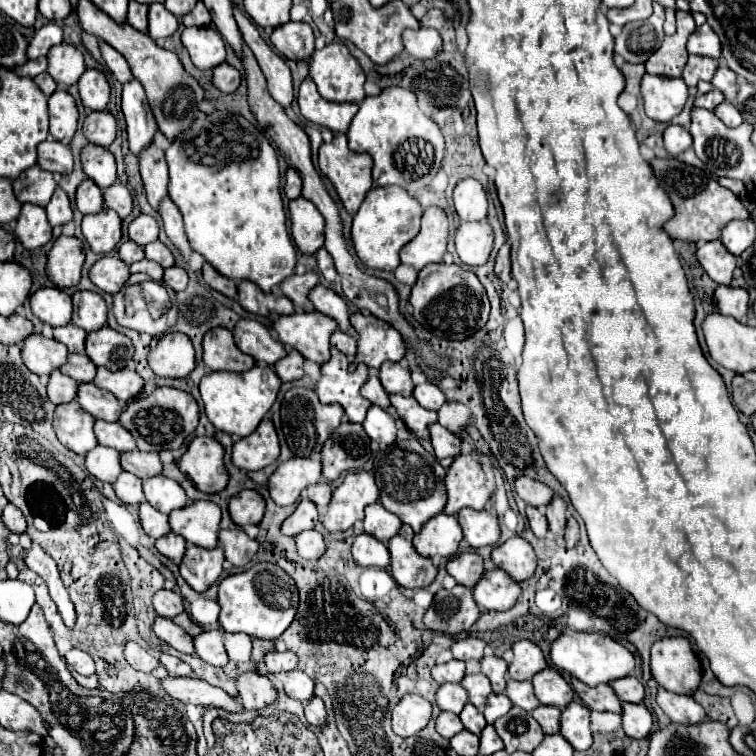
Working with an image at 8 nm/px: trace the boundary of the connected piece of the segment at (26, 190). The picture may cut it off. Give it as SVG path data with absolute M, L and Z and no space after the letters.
M38 165L30 167L18 179L14 179L12 185L14 185L14 195L20 203L34 203L40 207L48 205L54 189L56 189L54 175L50 171L44 171Z

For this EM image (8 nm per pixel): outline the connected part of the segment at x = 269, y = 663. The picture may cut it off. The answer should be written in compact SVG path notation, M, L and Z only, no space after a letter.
M270 651L270 653L266 653L264 663L266 663L266 667L268 667L270 673L292 671L292 669L296 669L296 665L298 665L298 657L296 657L296 653L292 653L292 651L284 651L284 653L280 653L280 651Z

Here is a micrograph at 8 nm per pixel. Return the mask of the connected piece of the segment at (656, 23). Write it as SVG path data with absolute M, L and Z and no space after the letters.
M654 3L654 13L648 19L624 25L622 33L616 37L616 53L622 55L628 63L646 63L666 37L662 25L664 7Z

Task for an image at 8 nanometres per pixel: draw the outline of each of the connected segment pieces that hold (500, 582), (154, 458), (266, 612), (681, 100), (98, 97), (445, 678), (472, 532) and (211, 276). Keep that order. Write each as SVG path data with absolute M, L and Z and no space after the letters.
M502 569L486 571L484 577L474 587L474 599L478 607L492 611L508 611L516 605L522 595L520 585Z
M128 451L120 455L122 469L134 473L140 479L148 479L162 473L162 463L158 459L158 453L142 453L142 451Z
M256 563L250 569L236 573L236 575L228 575L226 579L220 581L218 585L218 603L222 607L220 611L220 625L226 633L246 633L258 639L278 639L286 627L290 627L290 623L294 621L296 609L298 609L298 589L294 585L294 579L280 569L274 563Z
M644 75L640 83L644 111L654 121L668 123L674 115L678 115L688 99L688 87L678 77L658 77L658 75Z
M86 69L78 81L82 105L92 111L104 111L110 101L110 85L104 73L96 69Z
M448 661L444 665L436 665L432 669L432 677L442 685L442 683L454 683L462 681L466 675L466 663L464 661Z
M462 509L458 513L458 521L464 529L464 539L474 549L486 547L486 545L496 545L500 539L498 517L490 515L488 511Z
M204 263L204 267L202 267L202 277L204 277L204 281L206 281L212 289L216 289L216 291L222 293L222 295L226 295L226 297L230 297L230 299L234 299L234 297L238 295L236 283L234 283L232 279L228 279L228 277L220 275L218 271L214 271L212 265L208 265L208 263Z

